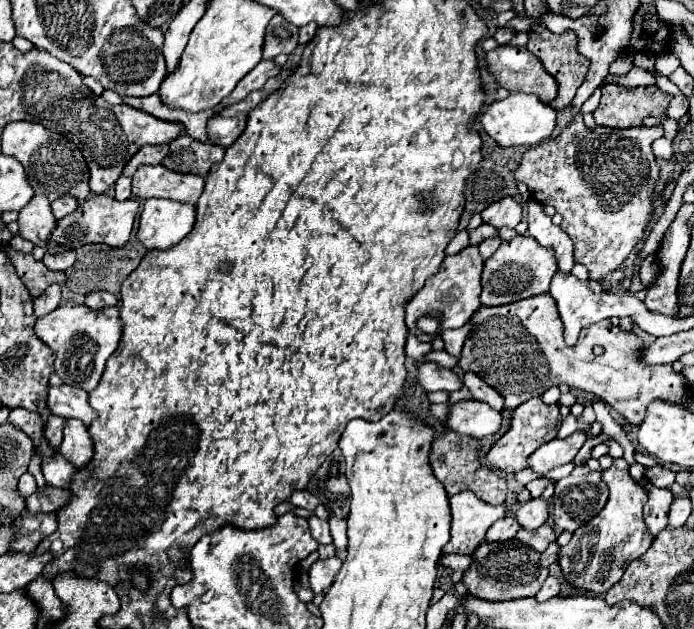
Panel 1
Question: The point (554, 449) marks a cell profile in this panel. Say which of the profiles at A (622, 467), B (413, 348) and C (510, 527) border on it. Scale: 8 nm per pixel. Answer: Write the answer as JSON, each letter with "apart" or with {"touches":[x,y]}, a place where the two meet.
{"A":"apart","B":"apart","C":"apart"}

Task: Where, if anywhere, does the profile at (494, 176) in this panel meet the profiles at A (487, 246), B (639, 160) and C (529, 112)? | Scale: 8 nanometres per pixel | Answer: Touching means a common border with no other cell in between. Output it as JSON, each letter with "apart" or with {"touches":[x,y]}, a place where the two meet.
{"A":"apart","B":{"touches":[518,165]},"C":{"touches":[500,144]}}

